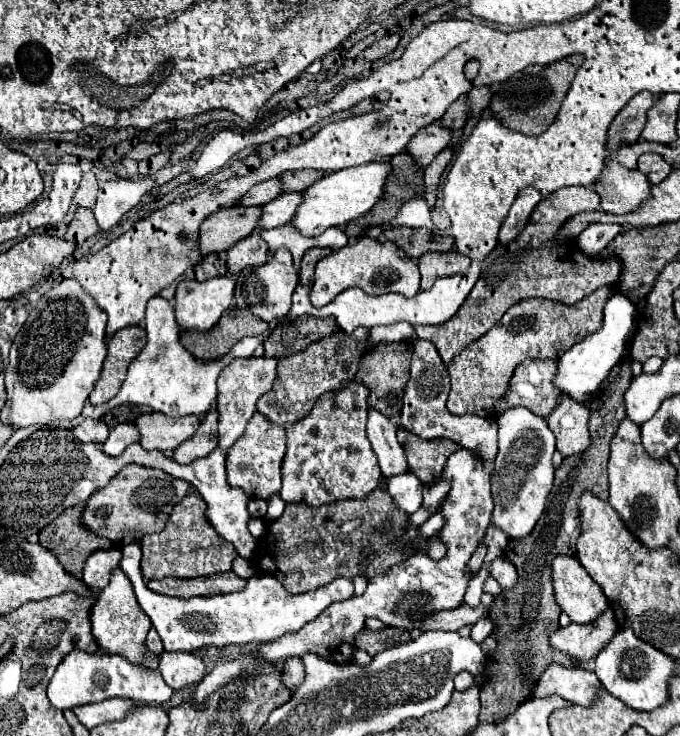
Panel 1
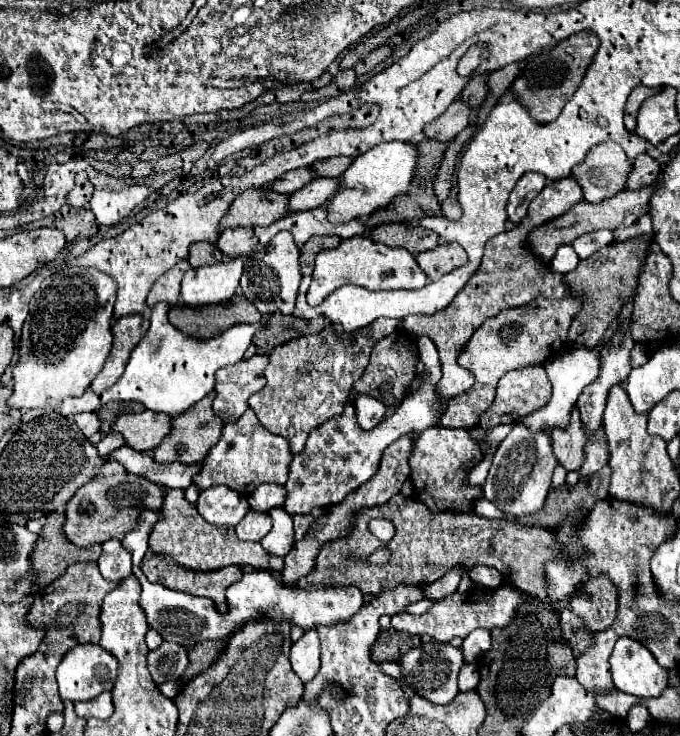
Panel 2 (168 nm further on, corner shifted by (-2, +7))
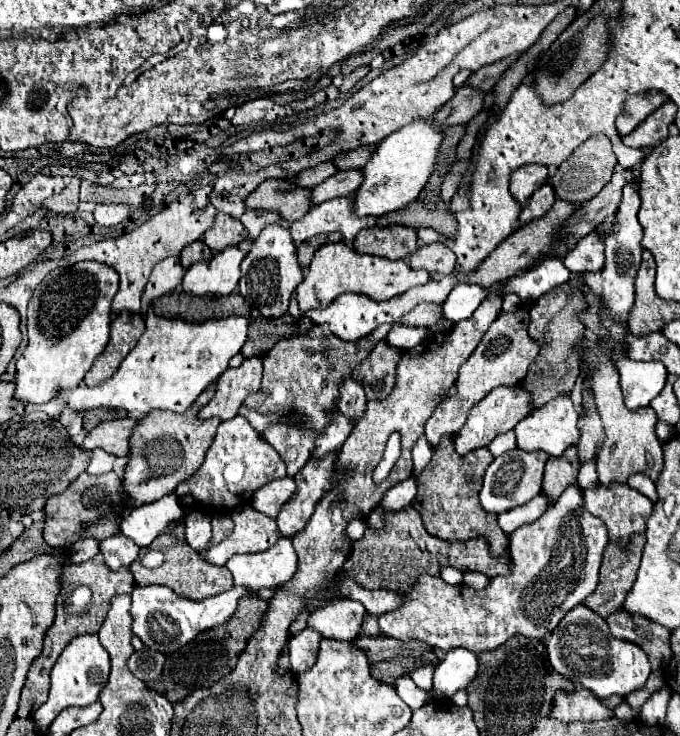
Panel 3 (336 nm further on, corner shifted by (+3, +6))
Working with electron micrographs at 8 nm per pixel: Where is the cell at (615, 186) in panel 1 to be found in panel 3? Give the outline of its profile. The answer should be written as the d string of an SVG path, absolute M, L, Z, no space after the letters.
M604 134L590 136L588 142L578 146L578 150L574 150L570 154L570 158L566 162L562 162L562 166L556 170L556 174L552 178L556 198L570 200L574 204L588 202L590 198L594 198L594 194L598 194L610 182L614 166L616 166L616 156L612 152L610 140Z

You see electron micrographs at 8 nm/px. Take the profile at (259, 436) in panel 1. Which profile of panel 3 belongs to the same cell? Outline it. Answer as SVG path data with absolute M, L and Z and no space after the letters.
M238 414L232 420L224 420L218 426L216 438L210 450L206 452L202 466L196 470L196 474L190 480L186 480L184 490L182 484L176 488L176 494L182 496L184 492L188 492L202 508L230 512L230 508L238 504L250 504L252 492L256 488L284 476L286 476L286 466L280 454L252 428L246 416Z

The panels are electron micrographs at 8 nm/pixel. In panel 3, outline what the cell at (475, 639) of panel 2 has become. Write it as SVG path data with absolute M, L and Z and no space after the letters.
M452 648L434 672L434 690L438 696L452 696L456 690L466 688L476 676L478 656L468 648Z

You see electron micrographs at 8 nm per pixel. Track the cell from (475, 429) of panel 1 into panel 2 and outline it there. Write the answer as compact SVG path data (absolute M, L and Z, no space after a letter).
M419 337L417 341L419 347L419 359L423 363L423 385L419 391L411 393L409 397L405 397L401 403L405 403L405 407L399 405L397 413L393 417L389 417L387 421L379 423L377 427L373 427L371 431L363 431L357 423L355 423L355 409L351 409L351 401L347 403L345 411L341 417L331 419L327 423L323 423L319 429L311 431L305 451L295 455L289 467L289 479L285 483L287 487L287 501L285 501L285 511L289 515L305 515L315 507L329 507L335 505L339 501L343 501L343 497L347 493L353 493L355 489L359 489L365 481L369 481L377 469L379 469L379 461L381 461L381 453L387 445L391 445L395 439L399 439L401 435L407 433L421 433L425 429L429 429L431 425L437 425L437 407L435 401L435 385L441 379L441 363L439 363L439 353L435 343L429 337Z

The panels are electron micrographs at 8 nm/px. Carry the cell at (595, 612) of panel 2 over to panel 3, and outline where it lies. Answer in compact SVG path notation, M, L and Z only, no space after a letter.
M636 534L626 550L606 546L600 566L598 588L584 600L584 606L590 606L590 610L600 614L602 618L608 618L622 608L626 594L634 586L644 542L644 534Z

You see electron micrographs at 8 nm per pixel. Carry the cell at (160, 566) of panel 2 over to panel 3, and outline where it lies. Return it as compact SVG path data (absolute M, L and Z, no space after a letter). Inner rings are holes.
M160 534L150 546L142 548L140 550L140 556L138 560L130 566L130 572L134 574L134 580L138 586L148 586L148 584L162 584L162 586L168 586L172 588L178 596L184 596L184 598L190 598L190 600L206 600L210 596L216 596L216 594L222 594L226 590L232 588L234 580L232 580L232 574L228 568L224 566L214 566L210 562L202 562L202 558L196 554L196 550L192 550L188 544L174 544L178 542L174 536L170 534ZM150 550L158 550L164 554L164 562L158 566L158 568L144 568L142 566L142 554L150 552Z

